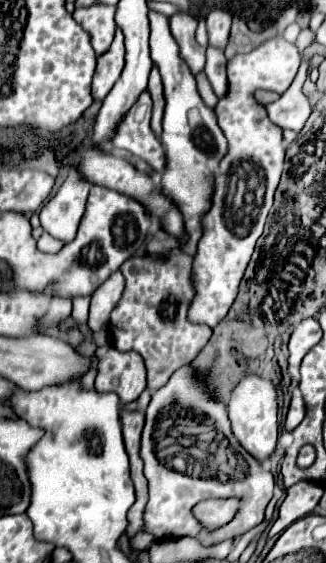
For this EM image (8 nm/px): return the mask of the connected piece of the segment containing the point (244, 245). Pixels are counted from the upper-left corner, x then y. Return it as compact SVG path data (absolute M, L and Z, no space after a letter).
M293 46L289 52L273 52L273 64L271 52L239 54L227 62L229 92L219 100L215 114L229 140L229 152L219 166L221 174L217 174L213 206L203 218L205 234L199 242L199 250L191 268L195 296L187 312L189 322L193 324L207 324L209 328L215 328L217 322L225 318L237 296L237 288L253 254L255 242L263 234L269 208L273 206L273 194L281 178L285 160L283 130L265 118L265 110L261 110L261 104L253 100L253 90L271 90L283 94L291 86L297 68L299 58L295 58Z

